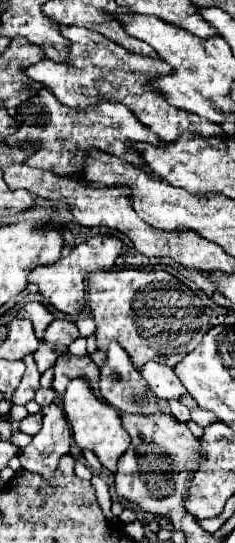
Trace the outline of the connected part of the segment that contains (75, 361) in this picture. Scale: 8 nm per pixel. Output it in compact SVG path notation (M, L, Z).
M64 354L58 356L56 366L54 366L54 390L64 392L66 384L72 378L84 378L92 382L92 390L98 390L98 366L88 360L86 356L74 356L74 354Z

